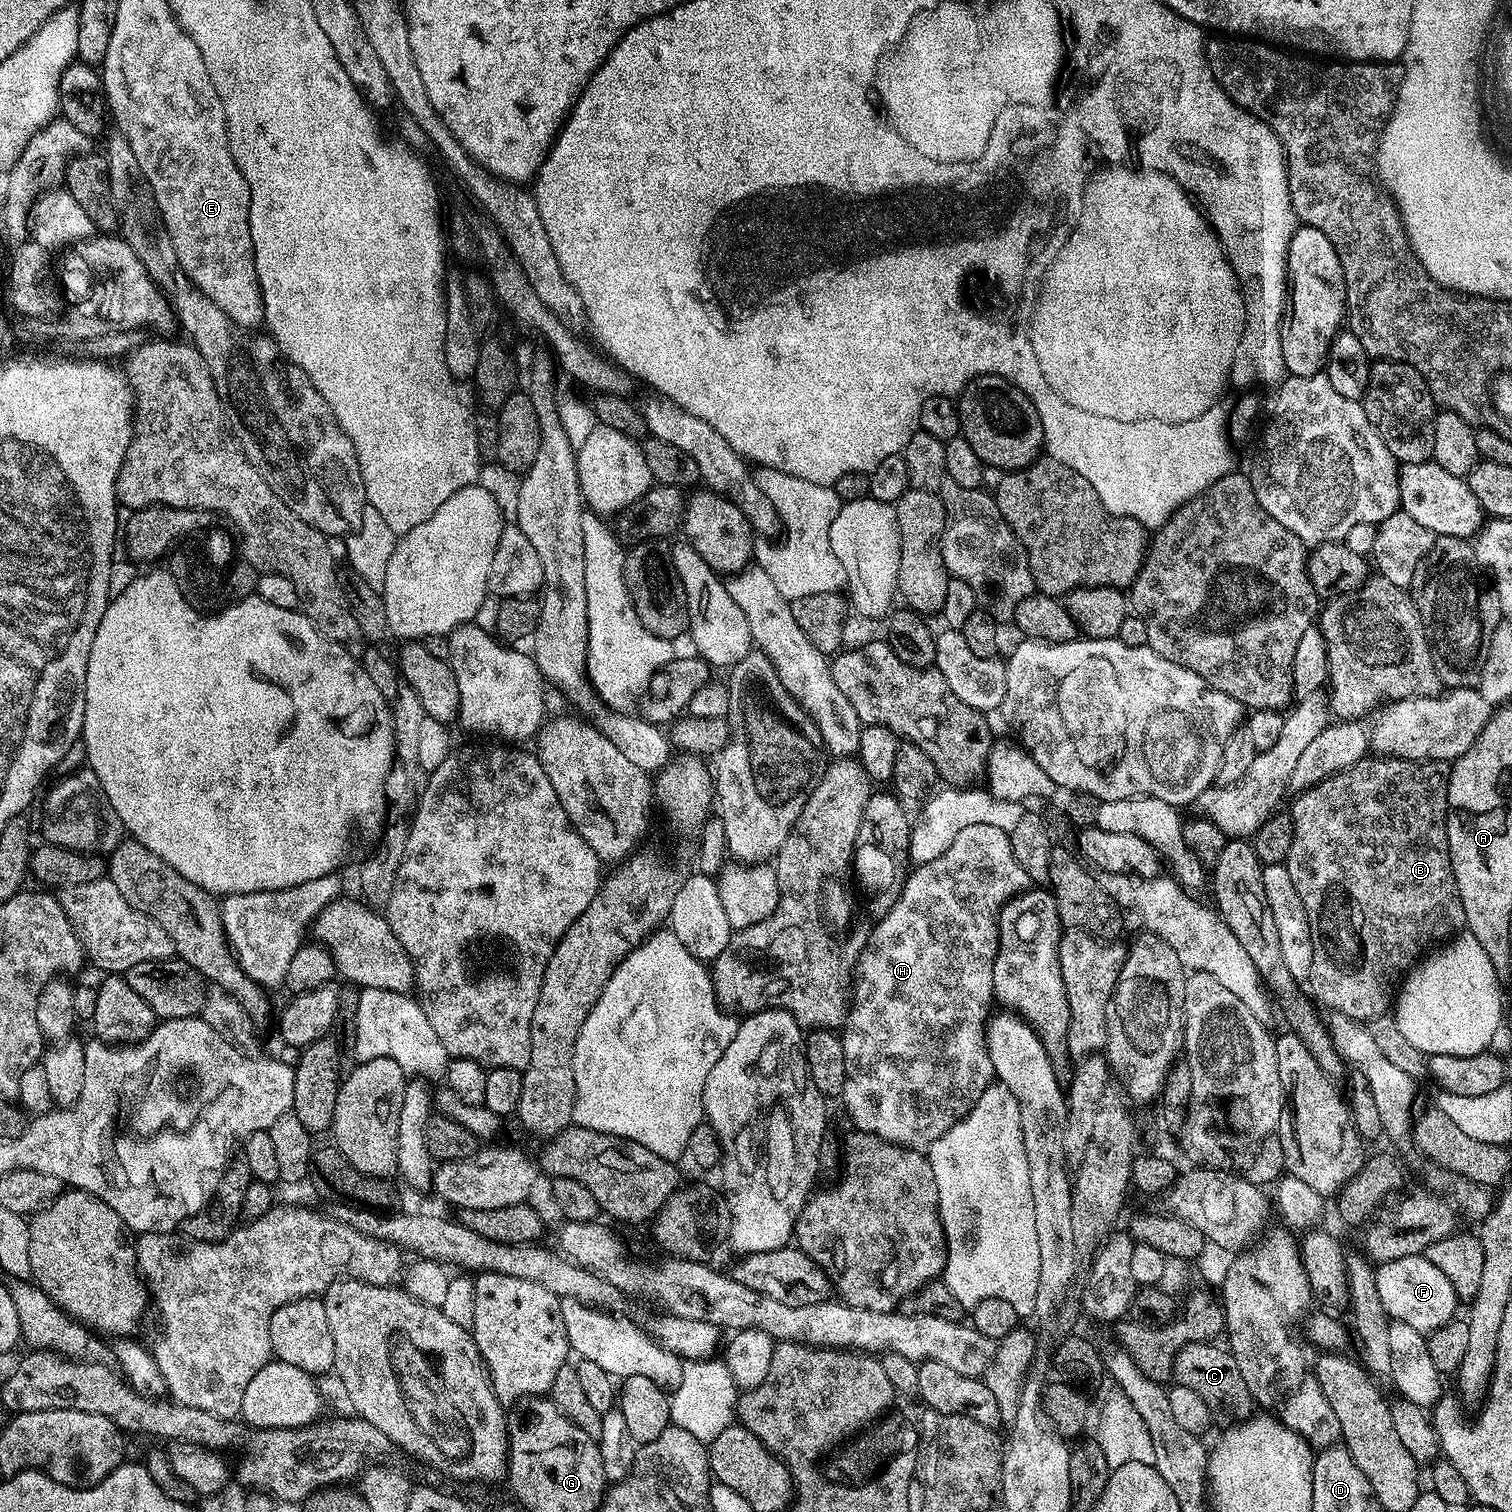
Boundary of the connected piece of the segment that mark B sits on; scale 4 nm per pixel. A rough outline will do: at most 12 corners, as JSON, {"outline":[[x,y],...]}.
{"outline":[[1373,755],[1299,793],[1286,867],[1352,904],[1352,966],[1367,1022],[1465,927],[1443,760]]}

